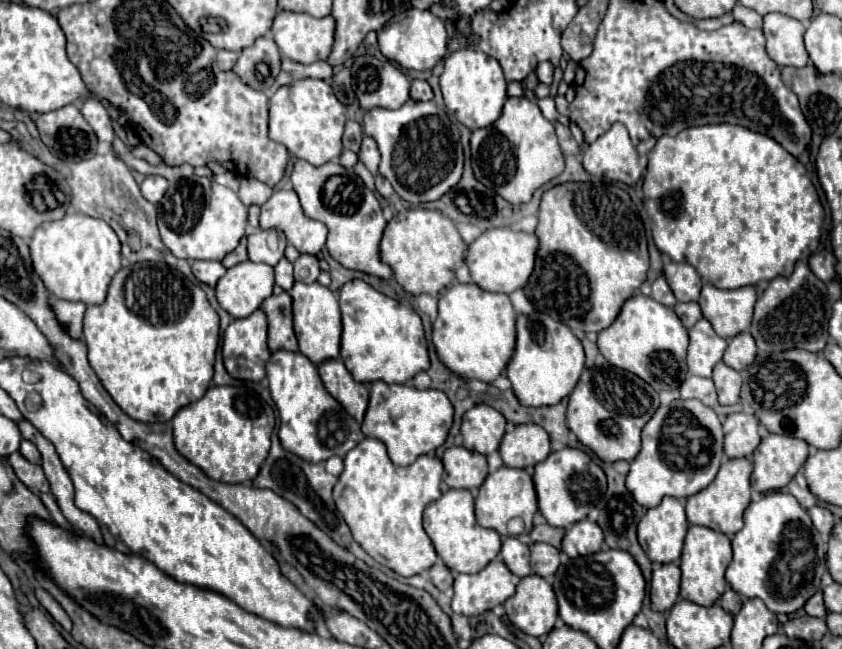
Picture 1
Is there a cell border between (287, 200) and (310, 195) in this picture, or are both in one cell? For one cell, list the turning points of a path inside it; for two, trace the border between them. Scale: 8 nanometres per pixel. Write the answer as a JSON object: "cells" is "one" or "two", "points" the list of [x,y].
{"cells":"two","points":[[290,187],[299,195],[305,216],[311,220],[322,222],[327,226],[328,236],[325,248]]}

